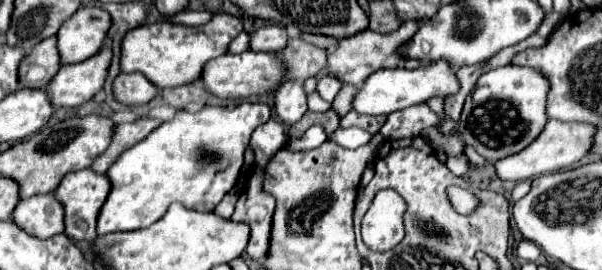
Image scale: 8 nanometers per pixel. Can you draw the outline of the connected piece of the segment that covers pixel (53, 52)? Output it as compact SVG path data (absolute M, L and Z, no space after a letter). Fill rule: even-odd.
M45 38L39 46L27 52L19 66L19 82L25 88L45 88L61 68L57 38Z

